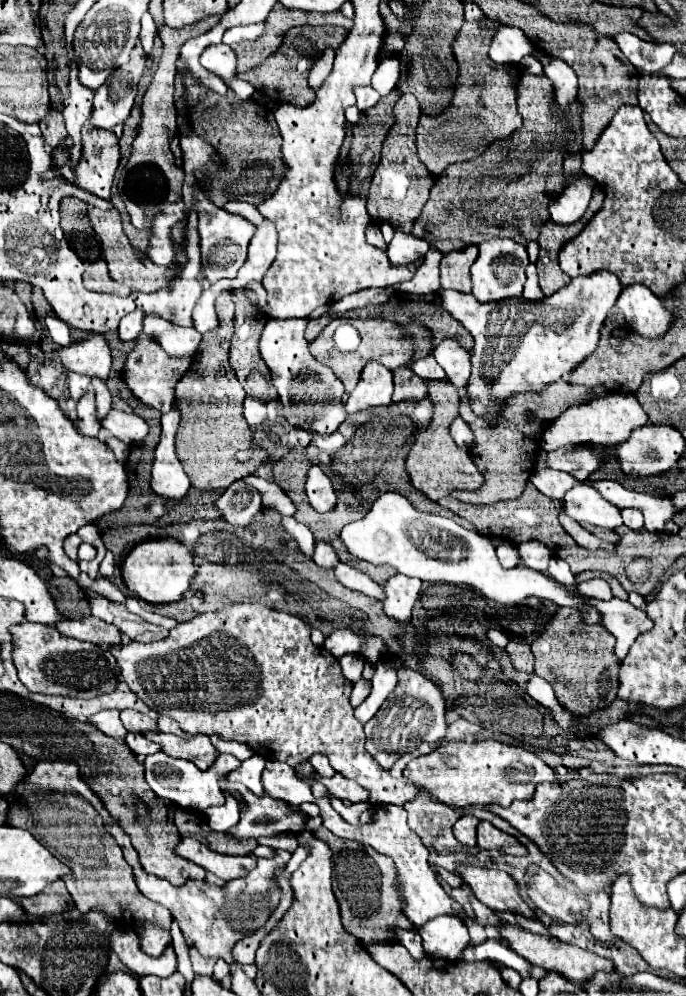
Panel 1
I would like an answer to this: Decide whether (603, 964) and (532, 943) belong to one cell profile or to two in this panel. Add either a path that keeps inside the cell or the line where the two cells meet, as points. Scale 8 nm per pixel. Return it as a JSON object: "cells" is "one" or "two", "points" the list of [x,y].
{"cells":"one","points":[[568,949]]}

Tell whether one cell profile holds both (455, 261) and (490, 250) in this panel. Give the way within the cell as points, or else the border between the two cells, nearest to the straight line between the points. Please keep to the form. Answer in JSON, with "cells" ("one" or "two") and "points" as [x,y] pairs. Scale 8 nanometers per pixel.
{"cells":"two","points":[[471,293],[471,267],[474,265],[474,262],[478,257],[477,245]]}

